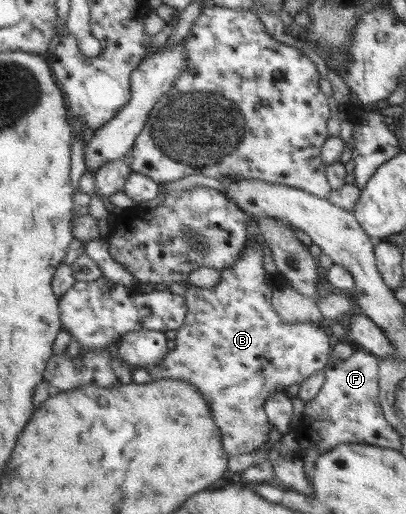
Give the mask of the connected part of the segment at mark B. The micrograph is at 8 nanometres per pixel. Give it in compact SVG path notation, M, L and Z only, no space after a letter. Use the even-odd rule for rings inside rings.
M259 237L247 240L237 261L231 267L218 271L221 281L215 287L207 289L188 284L184 296L190 310L186 322L177 330L176 347L157 365L136 367L133 373L137 383L151 383L156 379L190 381L210 403L211 415L221 435L222 450L229 457L251 453L268 439L273 426L264 411L264 402L272 393L284 391L294 383L300 385L306 377L323 370L332 360L328 332L321 330L319 324L287 323L274 312L272 295L276 286L271 275L263 269L263 263L268 262L261 251L263 244L263 239Z

